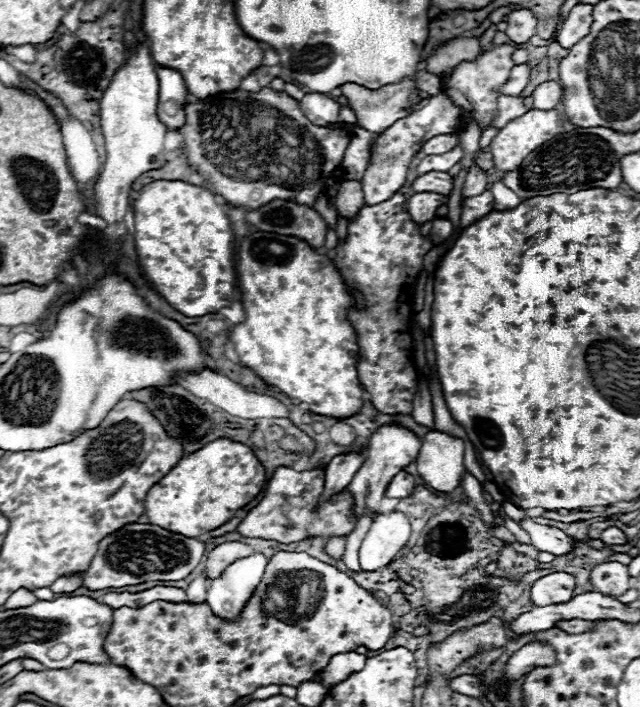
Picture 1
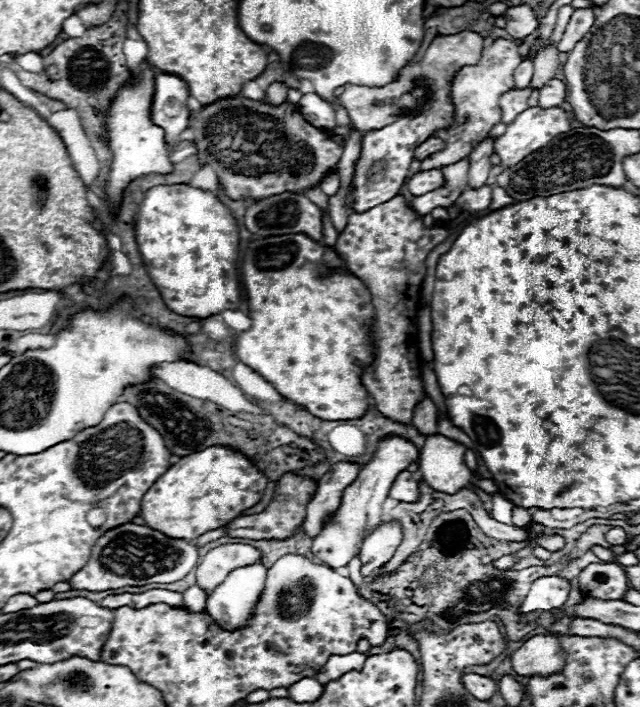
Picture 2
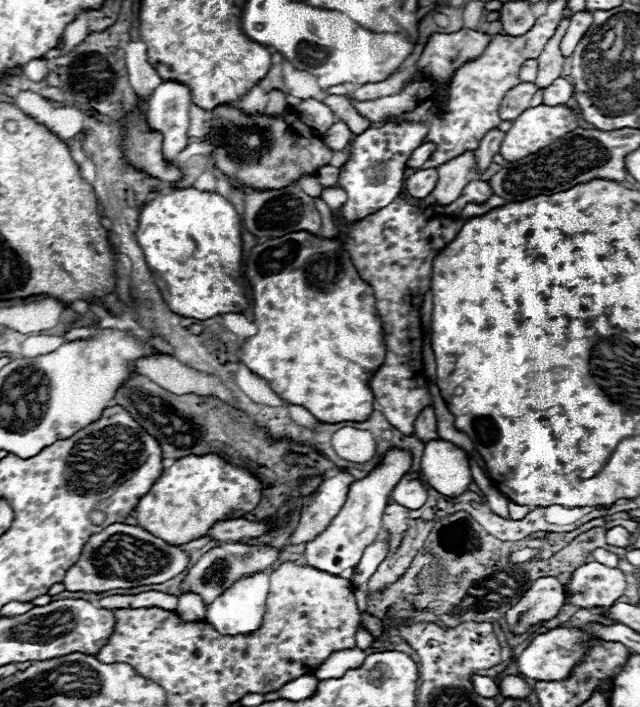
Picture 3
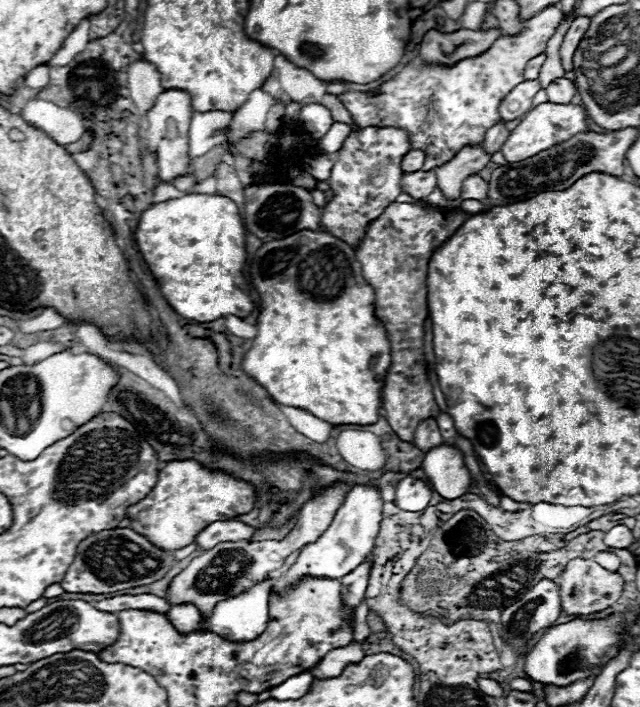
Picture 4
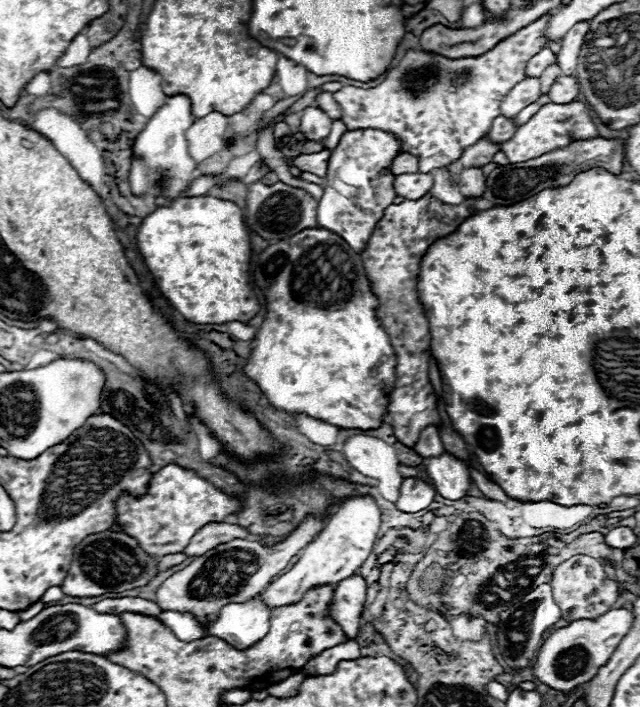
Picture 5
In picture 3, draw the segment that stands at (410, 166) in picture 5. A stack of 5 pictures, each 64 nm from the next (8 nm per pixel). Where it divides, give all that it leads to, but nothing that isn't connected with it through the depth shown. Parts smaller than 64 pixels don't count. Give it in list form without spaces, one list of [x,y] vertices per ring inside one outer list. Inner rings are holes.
[[[426,142],[426,144],[418,146],[418,148],[412,152],[412,156],[410,156],[410,160],[408,160],[408,166],[420,168],[420,166],[430,158],[430,154],[432,154],[434,150],[436,150],[436,144],[432,144],[432,142]]]

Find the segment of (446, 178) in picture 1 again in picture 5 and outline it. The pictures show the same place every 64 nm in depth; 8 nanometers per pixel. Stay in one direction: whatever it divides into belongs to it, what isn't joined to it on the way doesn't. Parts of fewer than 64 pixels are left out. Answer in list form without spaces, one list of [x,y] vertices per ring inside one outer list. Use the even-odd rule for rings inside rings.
[[[420,172],[400,174],[400,176],[396,176],[396,180],[394,180],[396,194],[402,196],[402,198],[408,198],[408,200],[422,198],[424,194],[430,192],[432,184],[434,184],[434,176],[432,176],[430,172],[428,172],[428,174],[420,174]]]

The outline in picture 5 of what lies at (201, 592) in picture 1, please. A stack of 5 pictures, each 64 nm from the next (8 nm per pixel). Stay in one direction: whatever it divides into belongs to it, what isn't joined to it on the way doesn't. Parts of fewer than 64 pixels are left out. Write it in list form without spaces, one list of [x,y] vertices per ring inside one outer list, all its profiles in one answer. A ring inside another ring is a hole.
[[[164,610],[160,616],[158,616],[180,640],[188,642],[188,640],[196,640],[196,638],[202,638],[206,632],[204,628],[198,624],[198,620],[194,618],[194,614],[188,614],[188,612],[176,612],[176,610]]]

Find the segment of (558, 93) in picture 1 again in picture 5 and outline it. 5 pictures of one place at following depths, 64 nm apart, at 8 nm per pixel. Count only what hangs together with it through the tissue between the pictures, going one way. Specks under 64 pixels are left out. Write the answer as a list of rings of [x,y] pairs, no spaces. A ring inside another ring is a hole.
[[[558,76],[548,92],[550,100],[556,104],[568,104],[568,102],[576,100],[578,94],[580,94],[580,86],[574,76]]]

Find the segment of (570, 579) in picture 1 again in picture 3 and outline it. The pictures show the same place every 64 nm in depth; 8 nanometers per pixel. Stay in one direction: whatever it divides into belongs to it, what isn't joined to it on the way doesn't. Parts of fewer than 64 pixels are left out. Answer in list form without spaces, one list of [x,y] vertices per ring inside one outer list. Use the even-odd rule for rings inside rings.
[[[554,576],[538,578],[524,594],[524,598],[508,610],[512,622],[522,624],[522,628],[512,628],[512,632],[522,634],[528,626],[546,622],[554,618],[566,600],[566,588]]]

